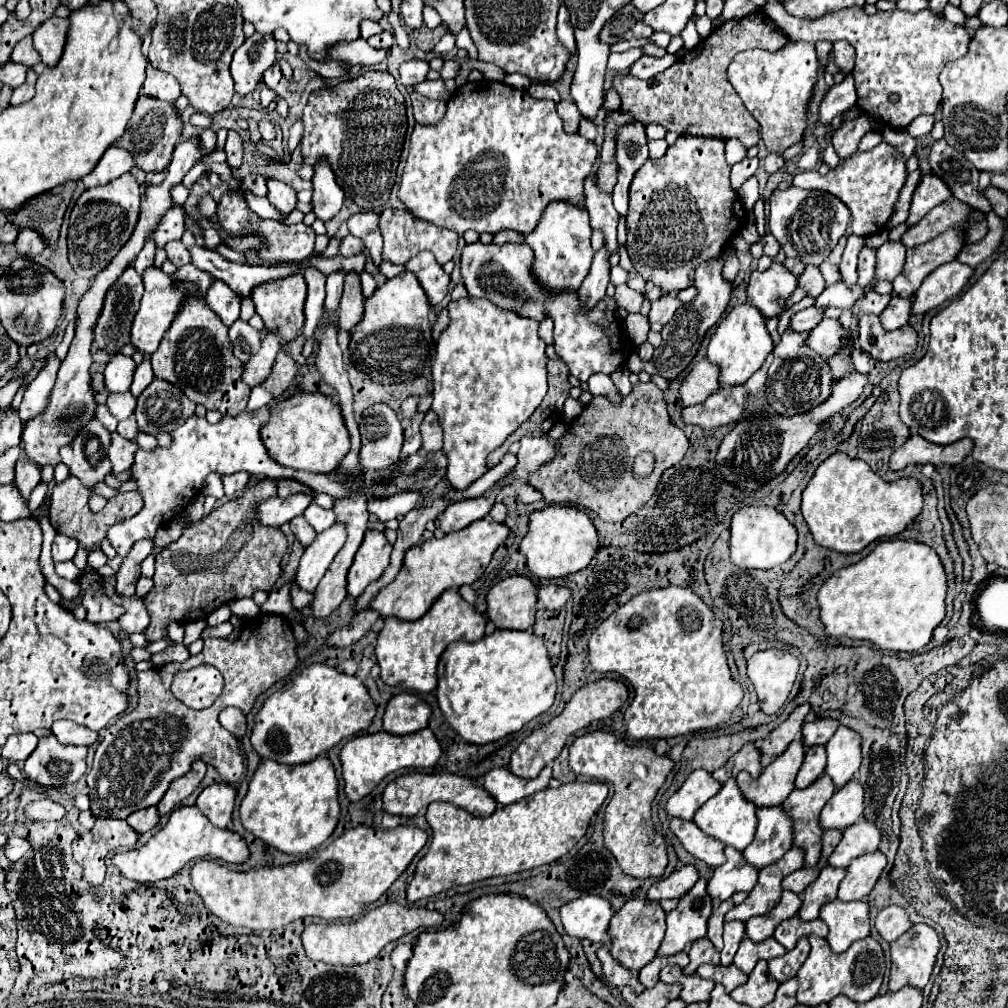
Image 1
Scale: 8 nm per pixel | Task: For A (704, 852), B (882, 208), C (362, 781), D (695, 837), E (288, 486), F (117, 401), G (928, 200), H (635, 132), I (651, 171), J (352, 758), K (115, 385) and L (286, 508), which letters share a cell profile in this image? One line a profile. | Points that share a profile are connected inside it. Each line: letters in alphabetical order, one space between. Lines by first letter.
A D
B
C J
E
F
G
H
I
K
L

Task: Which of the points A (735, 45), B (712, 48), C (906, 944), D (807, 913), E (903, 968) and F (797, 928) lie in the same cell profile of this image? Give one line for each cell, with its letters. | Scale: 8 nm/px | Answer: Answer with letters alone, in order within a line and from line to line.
A B
C E
D
F

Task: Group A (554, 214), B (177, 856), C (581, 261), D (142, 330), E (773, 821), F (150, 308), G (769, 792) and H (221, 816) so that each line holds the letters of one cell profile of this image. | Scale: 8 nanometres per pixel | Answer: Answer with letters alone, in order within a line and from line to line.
A C
B
D F
E
G
H

